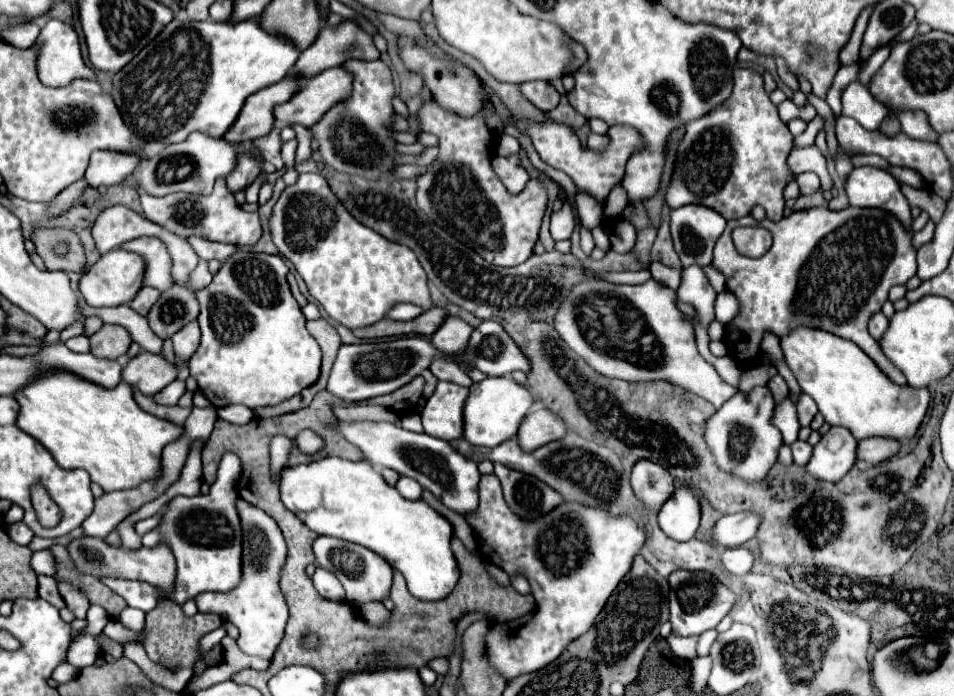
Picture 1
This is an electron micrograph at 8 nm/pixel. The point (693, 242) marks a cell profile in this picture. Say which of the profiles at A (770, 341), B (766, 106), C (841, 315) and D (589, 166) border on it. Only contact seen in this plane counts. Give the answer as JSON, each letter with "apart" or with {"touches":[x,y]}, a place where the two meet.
{"A":"apart","B":{"touches":[703,205]},"C":{"touches":[716,241]},"D":"apart"}

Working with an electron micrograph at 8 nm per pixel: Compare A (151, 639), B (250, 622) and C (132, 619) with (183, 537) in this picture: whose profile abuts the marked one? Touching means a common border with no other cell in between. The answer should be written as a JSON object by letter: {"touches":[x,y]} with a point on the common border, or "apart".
{"A":{"touches":[165,599]},"B":{"touches":[240,556]},"C":{"touches":[137,608]}}

